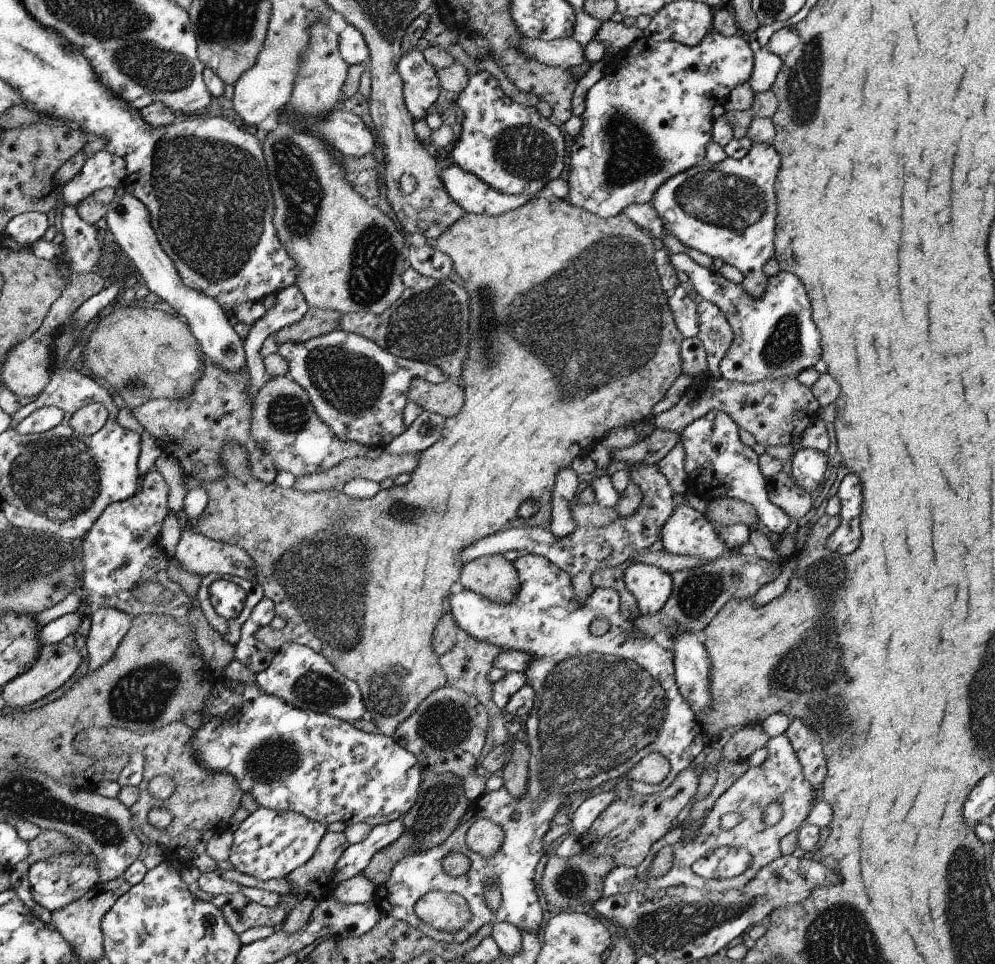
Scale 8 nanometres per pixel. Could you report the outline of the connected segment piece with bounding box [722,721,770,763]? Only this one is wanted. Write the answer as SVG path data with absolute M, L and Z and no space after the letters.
M762 721L751 723L736 730L736 733L723 748L722 756L724 759L741 763L769 742L770 738L763 732L760 722Z

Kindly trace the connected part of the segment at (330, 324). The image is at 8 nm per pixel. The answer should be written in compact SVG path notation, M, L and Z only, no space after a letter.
M309 308L302 321L296 322L290 327L282 328L272 340L277 345L282 345L288 342L305 342L312 338L329 334L339 329L341 316L337 311Z

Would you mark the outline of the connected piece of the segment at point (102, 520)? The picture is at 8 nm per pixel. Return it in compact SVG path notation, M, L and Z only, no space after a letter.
M149 471L144 475L142 486L138 493L129 497L126 501L114 502L97 519L97 523L87 533L82 540L82 558L81 558L81 595L83 598L83 609L89 614L103 607L115 607L123 611L130 617L138 617L142 614L154 614L172 616L176 620L185 620L195 602L184 590L176 584L174 588L174 599L168 603L156 605L140 603L133 598L133 591L138 585L141 585L151 576L162 575L162 570L167 571L168 556L161 545L161 529L165 518L170 510L167 506L169 486L164 478L157 471Z

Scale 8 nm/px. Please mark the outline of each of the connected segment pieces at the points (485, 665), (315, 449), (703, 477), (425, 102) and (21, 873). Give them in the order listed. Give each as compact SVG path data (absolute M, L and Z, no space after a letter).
M471 635L463 642L457 644L448 650L442 657L439 658L438 663L447 677L447 685L458 688L467 694L473 695L485 708L489 717L490 732L494 738L494 745L502 745L505 742L511 741L510 735L506 730L506 720L509 718L495 706L492 701L493 682L489 680L489 673L495 667L495 661L501 654L500 647L489 644L485 641L478 641Z
M288 375L269 378L265 386L260 388L256 399L253 400L250 431L252 431L255 446L270 456L276 471L290 472L297 481L301 477L329 470L347 459L364 457L370 452L369 446L356 442L340 441L330 431L330 428L318 419L305 388Z
M712 410L686 426L680 438L685 453L688 492L704 502L716 498L745 501L754 508L759 522L778 536L794 529L795 523L768 499L766 479L759 468L759 456L740 441L739 427L728 414Z
M421 49L404 54L397 68L403 81L403 98L408 113L415 122L426 119L439 103L441 87L437 69L426 61Z
M25 860L18 862L10 871L10 879L12 880L12 890L16 892L20 901L28 908L32 915L42 920L42 923L53 926L52 914L39 906L32 897L29 886L29 869L31 865Z

